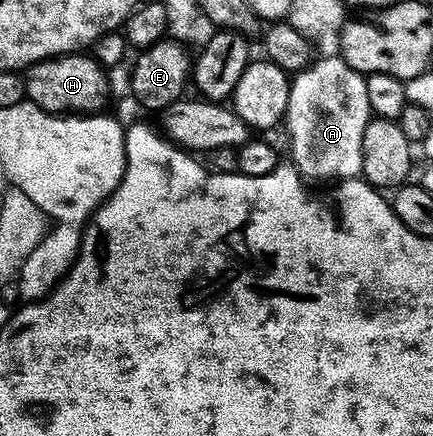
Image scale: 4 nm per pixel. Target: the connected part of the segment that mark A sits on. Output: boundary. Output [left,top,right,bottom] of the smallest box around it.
[283,55,373,182]

